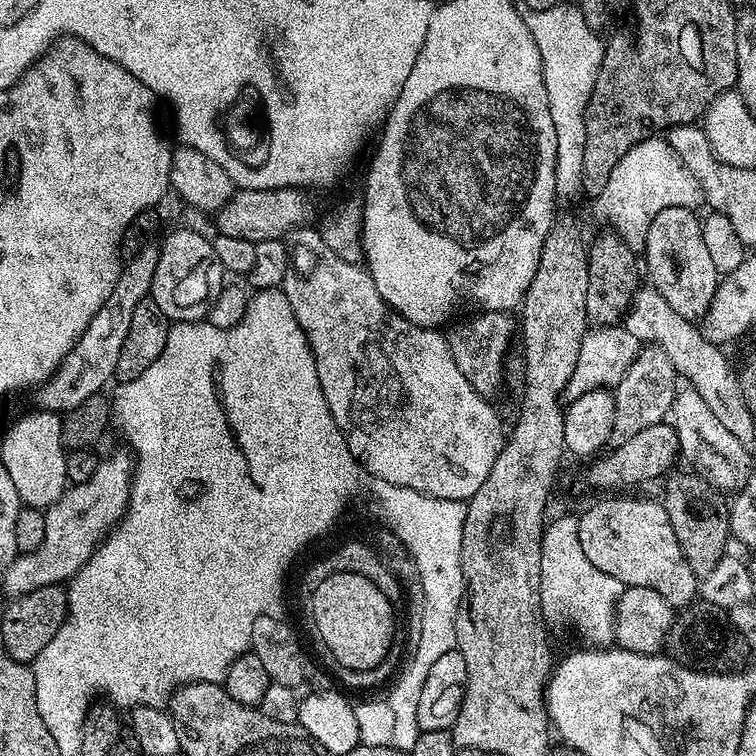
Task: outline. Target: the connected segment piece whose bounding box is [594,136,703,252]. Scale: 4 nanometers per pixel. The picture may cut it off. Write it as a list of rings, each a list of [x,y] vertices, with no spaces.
[[[651,136],[642,143],[635,144],[618,165],[614,166],[610,179],[602,194],[595,197],[597,214],[635,252],[643,251],[646,234],[656,214],[670,206],[695,209],[703,201],[702,189],[690,171],[678,159],[678,155],[667,139]]]

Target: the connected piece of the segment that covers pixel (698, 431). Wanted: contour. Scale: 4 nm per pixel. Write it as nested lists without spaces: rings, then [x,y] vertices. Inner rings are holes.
[[[687,386],[677,387],[670,413],[670,423],[678,434],[680,456],[692,460],[691,467],[710,482],[713,488],[724,494],[735,494],[754,471],[752,460],[748,457],[745,441],[730,434],[722,422],[706,406],[706,401],[698,395],[698,390]]]

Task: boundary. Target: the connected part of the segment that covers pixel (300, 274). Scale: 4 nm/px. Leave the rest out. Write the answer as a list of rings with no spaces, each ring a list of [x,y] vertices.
[[[312,226],[295,228],[284,237],[283,242],[288,248],[290,271],[284,277],[282,291],[284,297],[290,302],[290,308],[294,310],[294,318],[298,322],[298,326],[302,326],[302,330],[306,334],[308,345],[314,354],[318,382],[322,386],[326,406],[330,410],[338,430],[344,435],[344,441],[350,454],[367,475],[369,472],[369,477],[385,480],[388,484],[409,488],[434,498],[468,501],[478,490],[478,486],[482,486],[482,482],[486,482],[486,474],[490,474],[490,470],[494,470],[494,462],[504,448],[506,424],[504,428],[499,414],[484,401],[487,399],[481,393],[476,392],[474,386],[467,381],[466,376],[458,368],[458,363],[455,362],[454,355],[451,354],[451,348],[448,345],[447,335],[434,328],[419,328],[414,322],[402,318],[395,310],[388,307],[382,294],[378,294],[367,267],[342,258],[337,252],[330,250],[330,246],[326,246],[323,235],[317,229],[315,232],[314,229],[315,227]]]

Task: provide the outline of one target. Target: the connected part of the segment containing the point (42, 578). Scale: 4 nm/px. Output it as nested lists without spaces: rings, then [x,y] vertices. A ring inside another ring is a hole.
[[[131,451],[116,452],[112,457],[101,459],[94,478],[85,484],[73,484],[65,488],[59,498],[44,512],[46,538],[42,546],[33,552],[17,555],[3,569],[4,588],[9,597],[25,596],[42,586],[63,585],[72,579],[78,570],[94,554],[101,540],[119,524],[128,509],[128,495],[132,492],[134,457]]]

